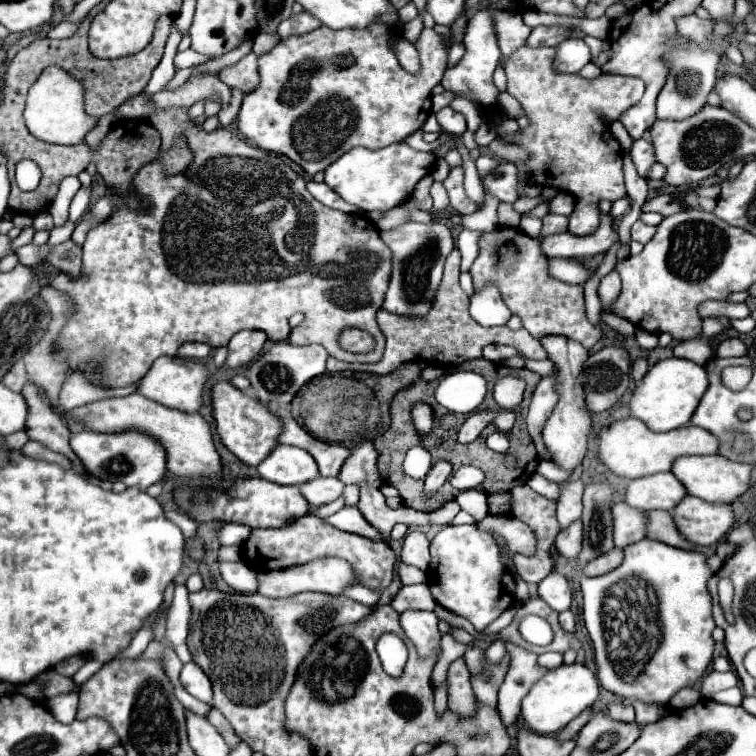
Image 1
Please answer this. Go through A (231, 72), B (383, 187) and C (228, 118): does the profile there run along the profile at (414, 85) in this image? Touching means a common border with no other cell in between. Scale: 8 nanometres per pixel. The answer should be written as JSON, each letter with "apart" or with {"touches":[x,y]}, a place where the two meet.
{"A":{"touches":[258,77]},"B":{"touches":[362,146]},"C":{"touches":[239,110]}}

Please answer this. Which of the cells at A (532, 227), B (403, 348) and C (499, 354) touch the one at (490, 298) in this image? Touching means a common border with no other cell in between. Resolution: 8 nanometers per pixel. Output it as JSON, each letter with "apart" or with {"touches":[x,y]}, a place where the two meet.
{"A":"apart","B":{"touches":[477,321]},"C":"apart"}

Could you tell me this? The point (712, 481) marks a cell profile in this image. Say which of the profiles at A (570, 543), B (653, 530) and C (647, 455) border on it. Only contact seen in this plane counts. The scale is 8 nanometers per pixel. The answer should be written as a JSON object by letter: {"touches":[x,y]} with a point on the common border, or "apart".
{"A":"apart","B":"apart","C":{"touches":[691,454]}}

